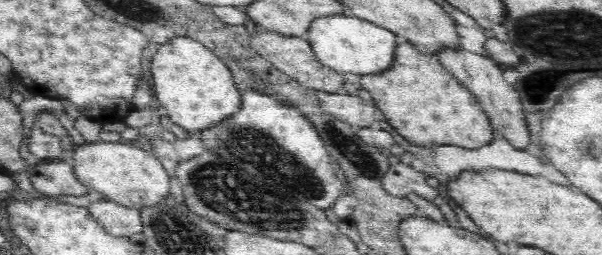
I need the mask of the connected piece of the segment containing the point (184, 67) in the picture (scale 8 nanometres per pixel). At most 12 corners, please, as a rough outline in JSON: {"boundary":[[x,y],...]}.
{"boundary":[[186,34],[151,61],[157,99],[191,135],[239,109],[213,50]]}

